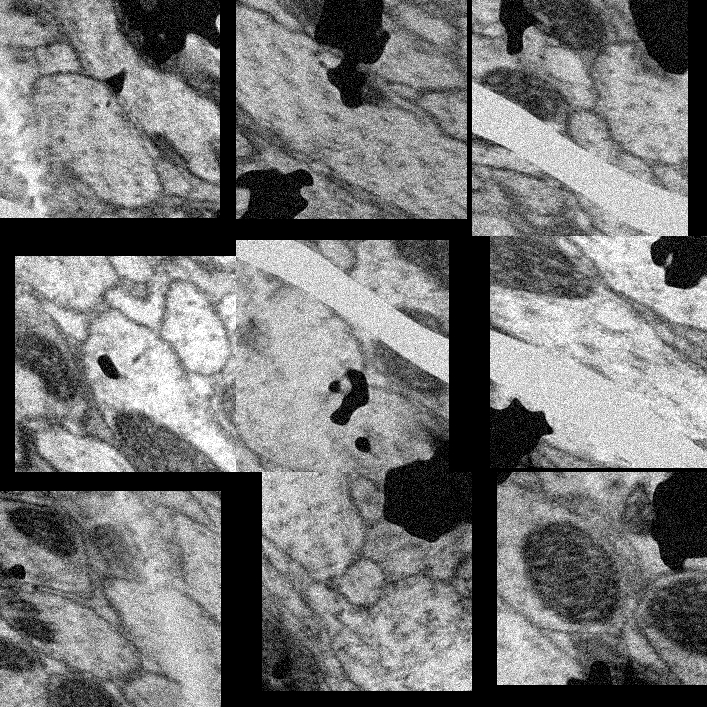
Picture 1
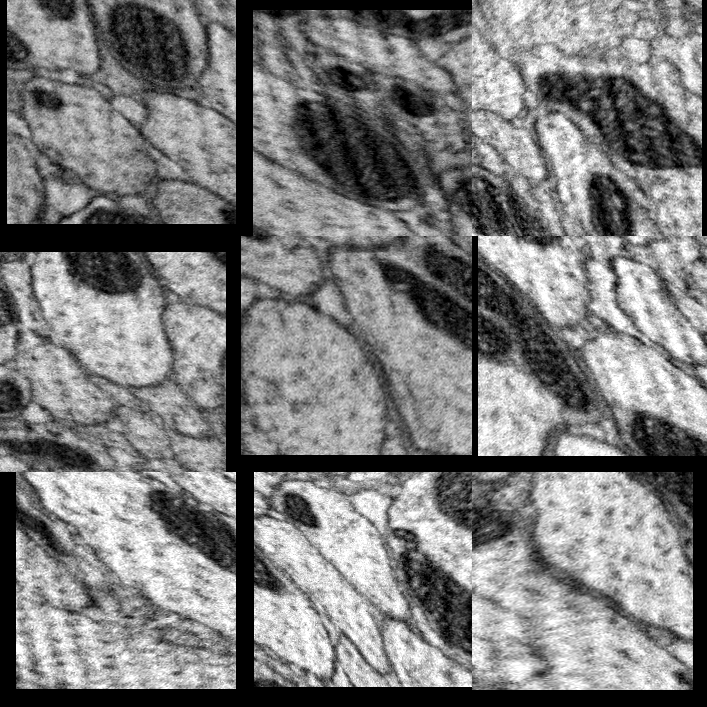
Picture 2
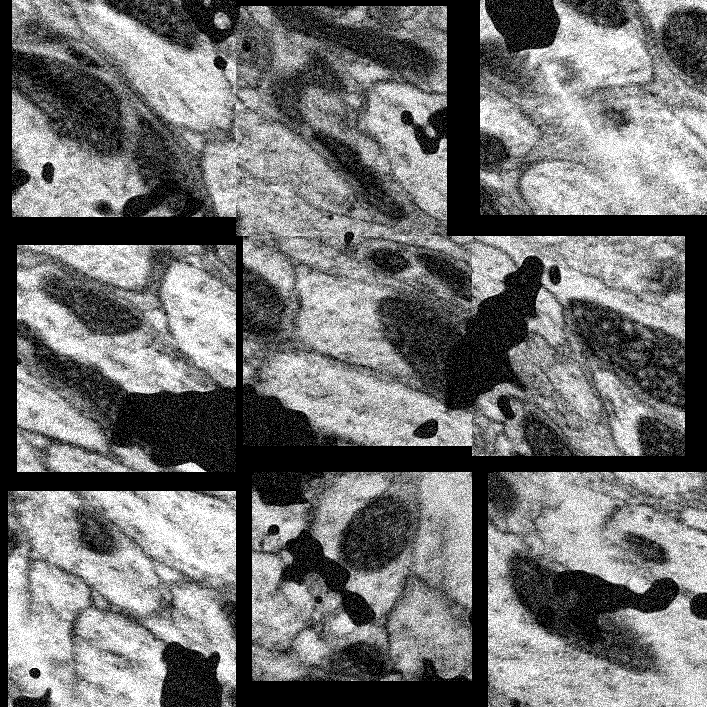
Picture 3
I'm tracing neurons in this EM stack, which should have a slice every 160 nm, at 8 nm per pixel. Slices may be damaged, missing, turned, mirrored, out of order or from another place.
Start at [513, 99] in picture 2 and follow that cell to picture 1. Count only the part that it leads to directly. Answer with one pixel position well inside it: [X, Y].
[299, 497]

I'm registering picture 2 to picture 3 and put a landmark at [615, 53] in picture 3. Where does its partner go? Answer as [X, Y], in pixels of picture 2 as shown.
[77, 52]

